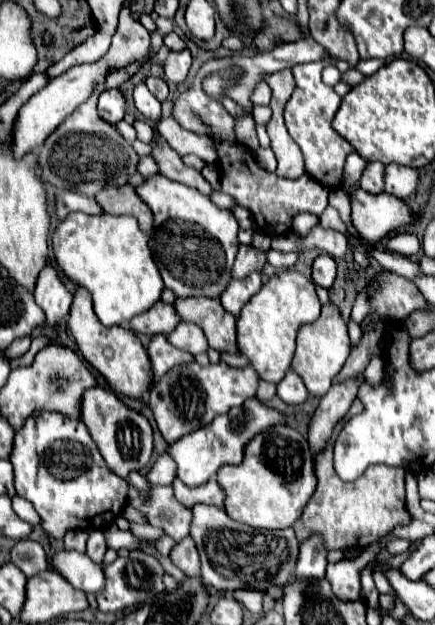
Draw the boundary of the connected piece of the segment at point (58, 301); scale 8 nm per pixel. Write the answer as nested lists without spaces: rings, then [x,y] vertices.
[[[47,259],[47,265],[41,269],[35,283],[35,301],[47,313],[47,325],[55,325],[59,319],[69,315],[69,305],[73,295],[59,277],[59,271]]]

